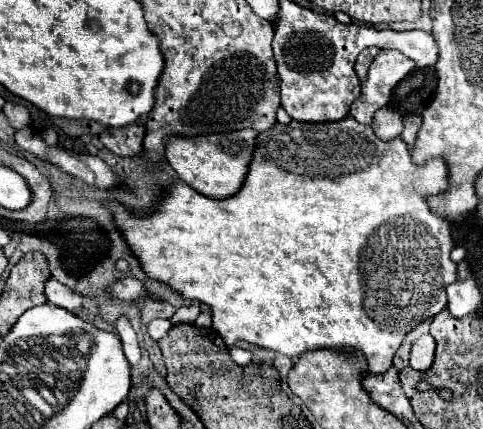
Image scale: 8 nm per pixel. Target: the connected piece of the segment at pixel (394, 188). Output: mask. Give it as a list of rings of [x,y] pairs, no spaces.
[[[352,116],[342,118],[340,122],[324,122],[324,124],[308,124],[308,122],[290,122],[288,126],[276,124],[270,130],[258,134],[256,152],[250,164],[250,172],[246,176],[240,192],[226,200],[212,200],[196,190],[192,190],[182,180],[174,182],[170,192],[164,196],[162,204],[154,214],[138,218],[132,216],[130,210],[112,202],[108,204],[118,230],[124,234],[132,252],[142,262],[144,272],[168,284],[176,292],[180,292],[186,300],[206,302],[212,308],[212,328],[222,336],[222,340],[232,346],[236,340],[244,340],[248,344],[274,350],[286,354],[290,358],[298,358],[306,350],[336,350],[350,354],[362,352],[368,364],[366,374],[384,374],[392,366],[392,358],[400,348],[402,340],[408,332],[412,332],[424,320],[436,316],[442,308],[446,308],[446,286],[456,282],[456,264],[450,260],[450,252],[454,248],[454,240],[450,234],[450,222],[436,212],[430,210],[428,198],[438,196],[448,188],[448,164],[442,158],[432,158],[424,164],[414,164],[410,150],[402,138],[394,138],[390,142],[378,140],[370,126],[358,124]]]

